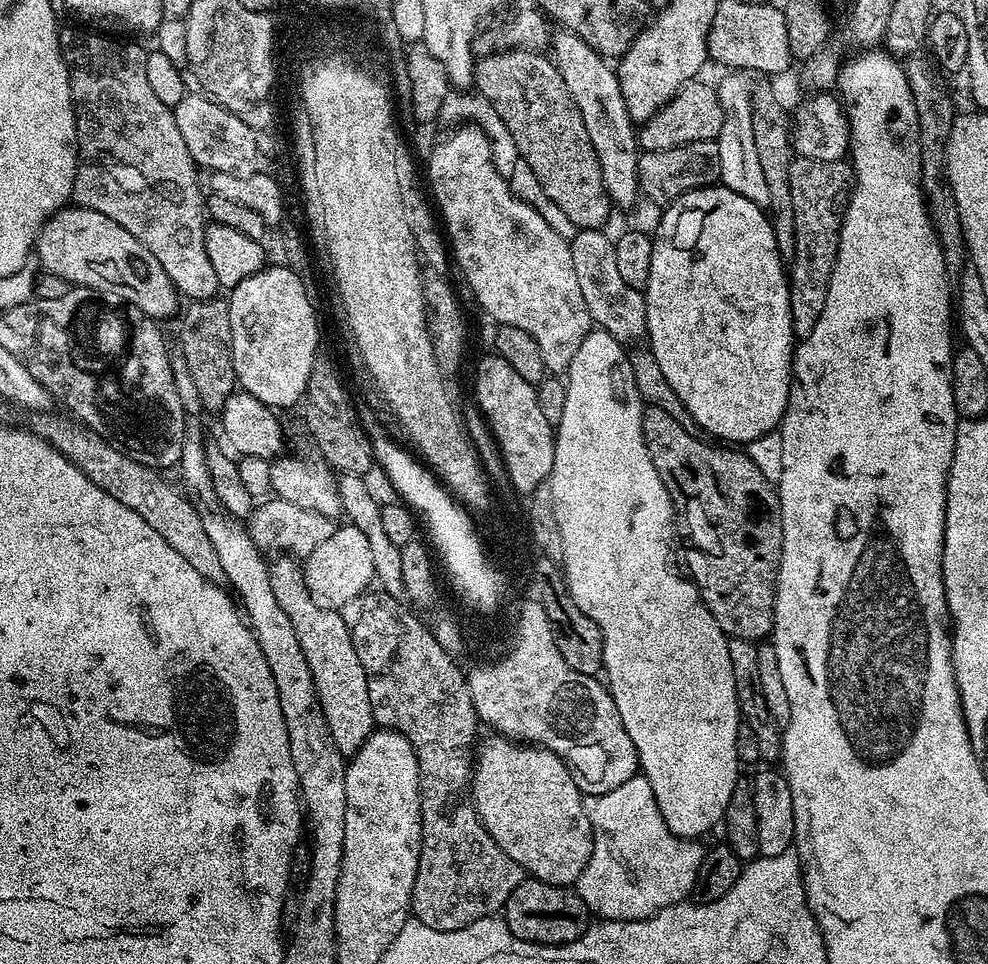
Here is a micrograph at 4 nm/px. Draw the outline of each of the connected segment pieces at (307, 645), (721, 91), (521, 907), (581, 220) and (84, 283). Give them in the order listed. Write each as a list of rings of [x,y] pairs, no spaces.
[[[288,554],[277,555],[269,563],[268,573],[274,598],[278,598],[278,606],[282,606],[286,618],[290,618],[290,626],[294,626],[294,634],[298,636],[298,646],[302,646],[302,654],[306,654],[306,666],[310,666],[314,690],[318,690],[318,702],[322,702],[322,714],[326,714],[326,726],[330,726],[330,738],[334,738],[334,746],[338,746],[344,757],[351,758],[374,731],[366,670],[362,670],[362,662],[358,662],[358,650],[354,650],[352,629],[348,628],[337,609],[318,606],[318,602],[310,598],[310,590],[306,588],[306,578],[299,559]]]
[[[728,74],[716,93],[722,102],[724,117],[722,130],[714,143],[718,146],[718,180],[723,187],[750,198],[750,202],[766,206],[770,202],[770,189],[766,187],[766,177],[762,175],[762,166],[758,163],[758,150],[754,147],[754,118],[752,117],[752,93],[754,84],[744,74]]]
[[[531,878],[523,880],[512,891],[502,909],[502,918],[519,940],[528,940],[532,944],[569,944],[578,939],[590,923],[589,910],[575,890],[563,884],[547,884]]]
[[[514,49],[492,50],[489,53],[489,56],[484,56],[481,60],[479,57],[475,61],[475,91],[488,99],[487,107],[496,109],[498,118],[505,124],[517,146],[518,156],[526,160],[542,184],[542,189],[546,190],[551,201],[574,222],[574,226],[579,229],[603,229],[608,220],[610,201],[606,186],[603,185],[602,166],[596,157],[594,146],[591,145],[586,126],[583,125],[582,114],[567,92],[562,74],[556,69],[553,61],[539,51]]]
[[[79,206],[61,208],[41,226],[34,256],[40,259],[47,275],[64,279],[72,286],[103,290],[109,284],[112,288],[121,288],[132,299],[129,300],[131,307],[142,310],[157,322],[164,322],[167,316],[175,317],[181,307],[181,297],[162,268],[162,262],[158,262],[130,230],[122,230],[114,218],[106,218],[106,214],[98,214],[98,210]]]

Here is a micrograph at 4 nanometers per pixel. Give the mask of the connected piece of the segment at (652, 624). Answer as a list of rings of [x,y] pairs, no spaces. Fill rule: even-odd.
[[[593,330],[589,332],[588,337],[582,342],[582,346],[578,346],[578,354],[574,354],[574,358],[570,362],[568,371],[566,373],[566,383],[568,389],[566,390],[566,407],[562,409],[562,422],[555,425],[554,431],[556,433],[556,449],[554,450],[554,466],[552,467],[552,474],[550,477],[550,487],[554,494],[554,506],[556,507],[556,521],[558,522],[558,530],[562,530],[562,575],[564,583],[567,584],[569,592],[571,592],[574,602],[578,606],[578,610],[582,610],[582,614],[586,614],[592,621],[600,628],[602,634],[602,642],[604,643],[604,666],[602,669],[603,675],[608,675],[606,679],[606,687],[608,693],[614,698],[614,706],[618,706],[618,718],[622,718],[622,726],[626,726],[626,734],[630,734],[630,742],[636,744],[636,753],[640,759],[640,768],[642,775],[650,782],[650,786],[654,790],[654,798],[658,810],[662,814],[662,818],[666,822],[666,826],[676,836],[683,836],[685,838],[704,838],[712,827],[719,825],[724,818],[724,811],[730,802],[730,794],[734,794],[737,780],[742,776],[742,765],[738,758],[738,750],[736,749],[736,739],[738,738],[738,730],[742,723],[740,719],[740,707],[738,706],[738,698],[734,690],[734,669],[730,666],[730,650],[728,649],[729,637],[725,636],[724,631],[716,624],[716,620],[710,614],[710,610],[702,602],[700,592],[696,585],[692,583],[691,579],[679,576],[678,573],[672,569],[672,564],[668,561],[668,551],[672,548],[672,516],[674,520],[674,505],[672,503],[672,496],[666,490],[666,486],[662,482],[662,478],[658,474],[658,470],[654,470],[654,462],[648,453],[648,447],[644,441],[642,434],[642,418],[644,417],[645,403],[641,400],[638,394],[638,386],[634,386],[634,374],[632,373],[632,361],[629,353],[626,351],[625,345],[614,339],[610,333],[601,330]]]

